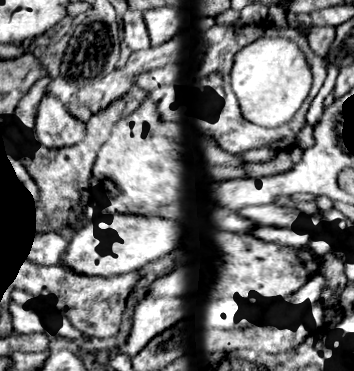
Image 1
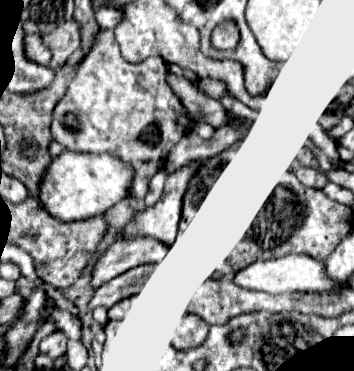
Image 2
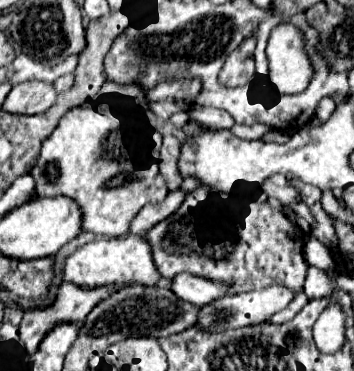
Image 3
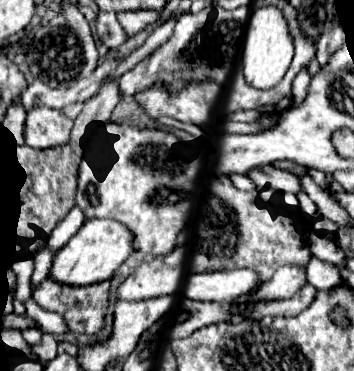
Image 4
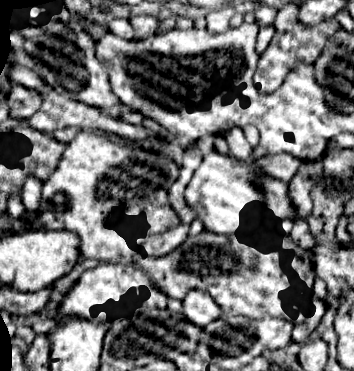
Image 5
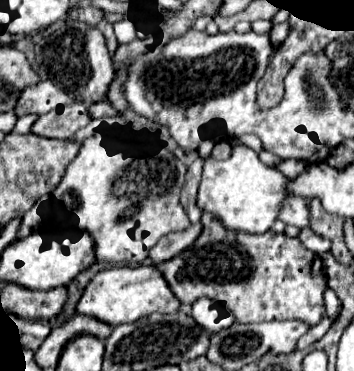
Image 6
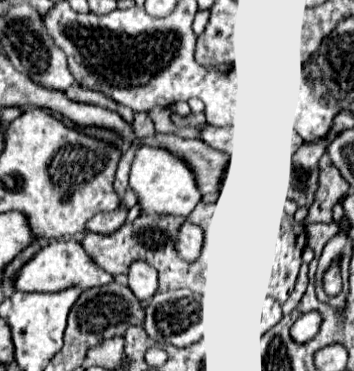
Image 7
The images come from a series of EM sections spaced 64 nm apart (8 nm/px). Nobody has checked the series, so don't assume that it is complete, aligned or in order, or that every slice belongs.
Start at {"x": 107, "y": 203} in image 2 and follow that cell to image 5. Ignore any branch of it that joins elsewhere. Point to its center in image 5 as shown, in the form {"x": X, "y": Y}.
{"x": 31, "y": 261}

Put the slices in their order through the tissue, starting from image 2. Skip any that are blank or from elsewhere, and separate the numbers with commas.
2, 1, 4, 3, 6, 5, 7

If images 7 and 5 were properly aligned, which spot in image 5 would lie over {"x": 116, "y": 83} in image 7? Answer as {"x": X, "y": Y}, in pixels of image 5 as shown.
{"x": 167, "y": 107}

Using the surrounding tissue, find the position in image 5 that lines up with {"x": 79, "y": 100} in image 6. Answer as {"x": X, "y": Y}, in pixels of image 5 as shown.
{"x": 73, "y": 96}

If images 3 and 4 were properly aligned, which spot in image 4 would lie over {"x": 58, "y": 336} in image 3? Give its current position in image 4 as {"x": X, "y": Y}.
{"x": 111, "y": 363}

